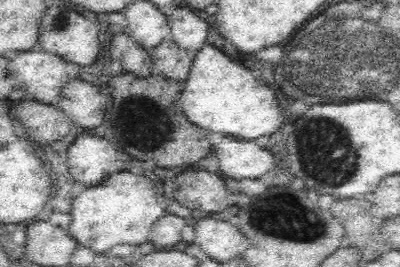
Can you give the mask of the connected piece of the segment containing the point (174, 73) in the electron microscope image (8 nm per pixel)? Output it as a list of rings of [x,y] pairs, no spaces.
[[[164,40],[149,51],[153,61],[153,73],[162,74],[170,79],[182,80],[188,77],[193,57],[181,49],[173,40]]]

